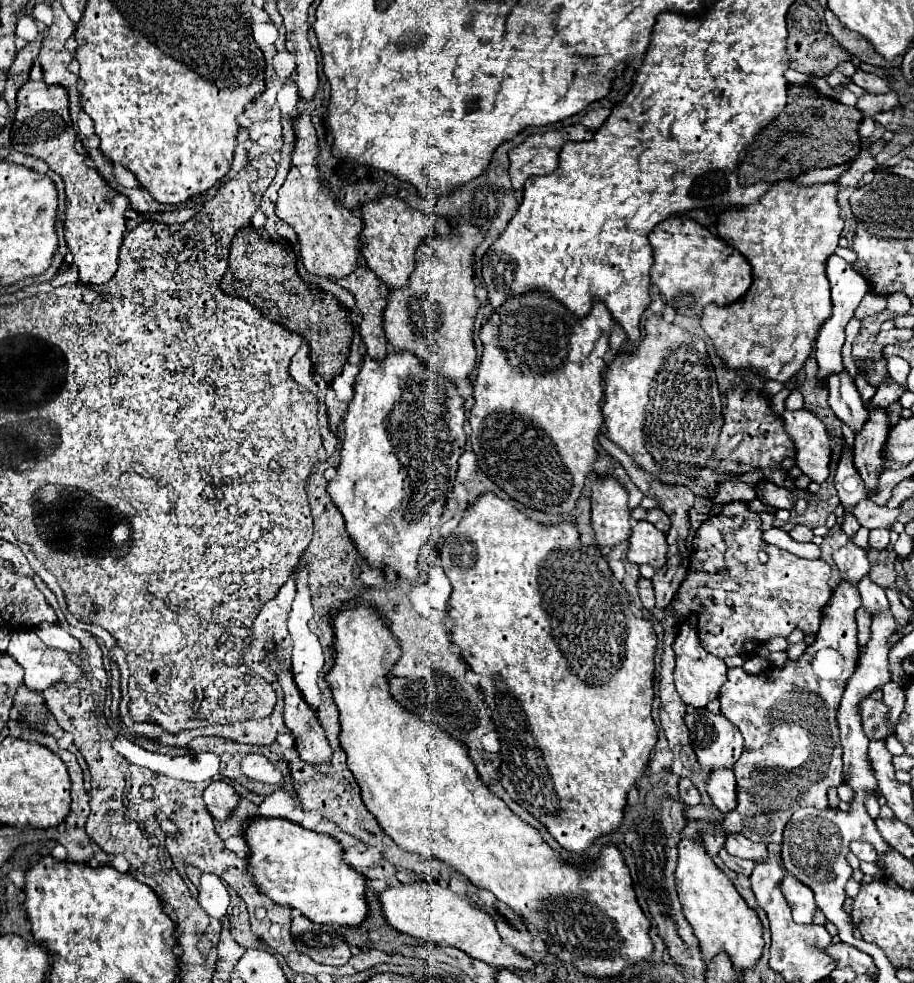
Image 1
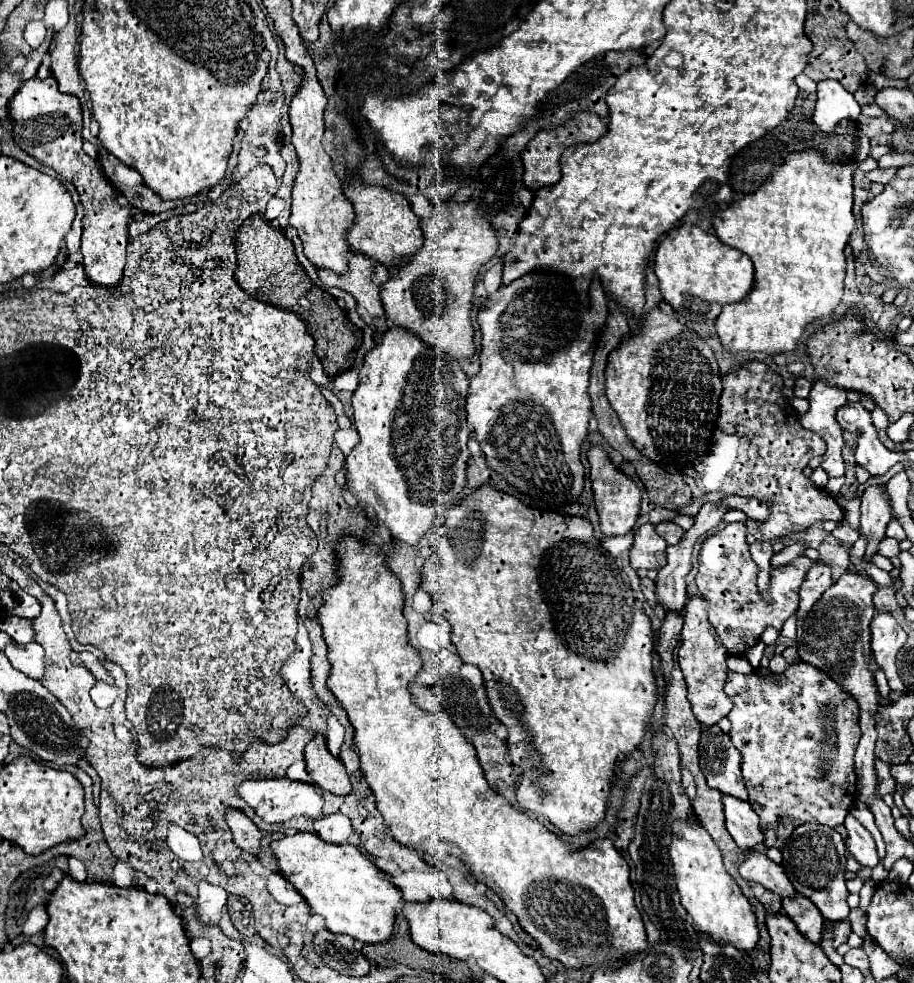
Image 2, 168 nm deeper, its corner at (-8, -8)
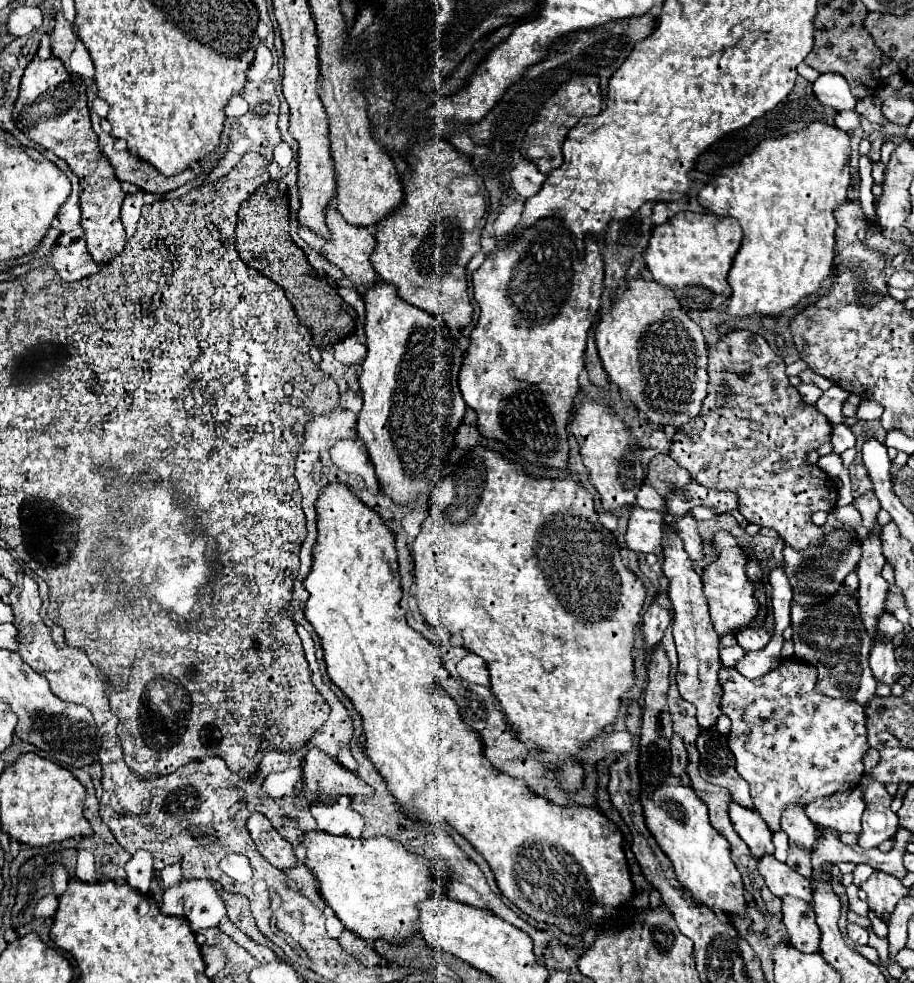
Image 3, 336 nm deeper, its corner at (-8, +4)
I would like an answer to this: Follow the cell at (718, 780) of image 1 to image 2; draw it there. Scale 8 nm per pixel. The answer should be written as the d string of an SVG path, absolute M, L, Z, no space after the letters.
M723 795L727 831L735 839L741 851L753 851L763 843L763 833L759 827L759 817L751 809L749 803L735 799L731 795Z

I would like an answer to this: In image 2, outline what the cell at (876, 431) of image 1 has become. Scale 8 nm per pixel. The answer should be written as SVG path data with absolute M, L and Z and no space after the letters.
M867 485L861 499L861 535L867 537L865 561L871 561L879 543L885 537L885 527L891 521L891 509L887 495L879 485Z

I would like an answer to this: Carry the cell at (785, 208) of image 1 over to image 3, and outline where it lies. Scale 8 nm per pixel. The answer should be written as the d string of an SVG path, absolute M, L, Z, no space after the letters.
M811 123L807 129L779 139L761 141L739 165L721 169L713 183L699 191L699 203L717 217L737 219L745 237L735 263L729 271L733 289L727 313L733 317L779 317L801 299L817 293L825 279L833 275L835 259L835 209L847 203L849 173L849 135L827 123Z

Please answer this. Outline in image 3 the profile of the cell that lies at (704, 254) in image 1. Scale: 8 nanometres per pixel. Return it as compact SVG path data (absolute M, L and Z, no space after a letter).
M685 211L653 229L643 259L655 281L675 291L675 297L683 309L717 309L731 295L727 273L741 247L741 241L743 231L735 219Z

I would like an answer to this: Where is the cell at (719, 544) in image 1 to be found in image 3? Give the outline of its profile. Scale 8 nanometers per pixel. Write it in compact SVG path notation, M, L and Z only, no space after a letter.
M717 531L711 549L715 551L717 557L703 569L703 585L705 585L705 597L709 601L709 613L717 635L737 633L739 629L747 627L759 611L759 601L753 599L753 583L747 579L745 571L747 555L743 553L743 549L737 545L737 539L729 531Z

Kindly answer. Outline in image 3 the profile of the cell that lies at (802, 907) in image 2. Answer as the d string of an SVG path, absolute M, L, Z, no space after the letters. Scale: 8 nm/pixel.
M783 897L783 923L789 933L791 945L803 953L819 951L819 927L811 903L803 903L795 897Z

